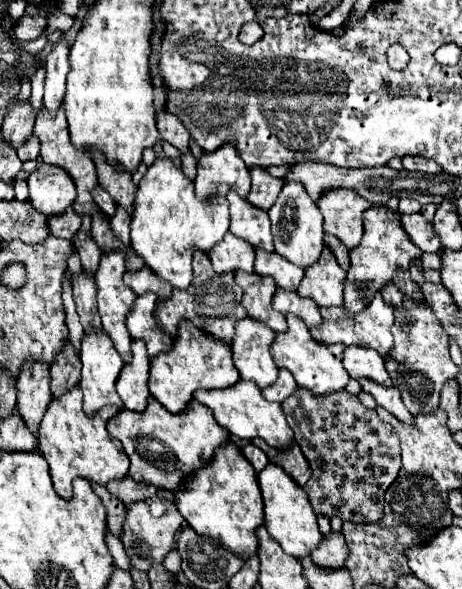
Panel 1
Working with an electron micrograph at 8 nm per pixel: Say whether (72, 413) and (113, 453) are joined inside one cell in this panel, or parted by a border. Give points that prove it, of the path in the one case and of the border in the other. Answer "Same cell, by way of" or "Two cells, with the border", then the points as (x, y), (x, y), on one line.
Same cell, by way of (91, 435)

